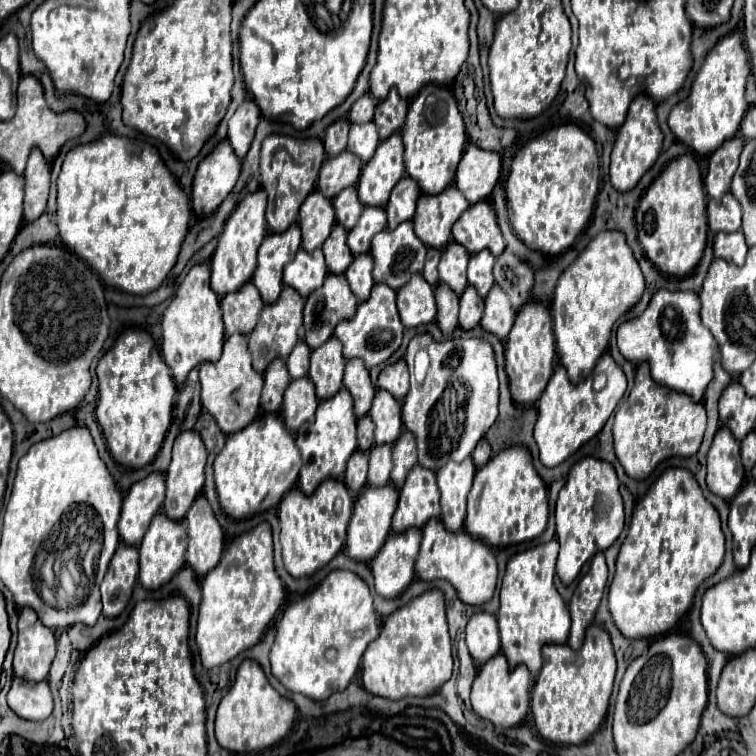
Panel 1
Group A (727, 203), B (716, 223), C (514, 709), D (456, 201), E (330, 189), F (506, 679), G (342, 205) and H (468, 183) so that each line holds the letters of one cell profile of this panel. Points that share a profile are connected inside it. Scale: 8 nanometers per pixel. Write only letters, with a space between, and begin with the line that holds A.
A B
C F
D
E
G
H

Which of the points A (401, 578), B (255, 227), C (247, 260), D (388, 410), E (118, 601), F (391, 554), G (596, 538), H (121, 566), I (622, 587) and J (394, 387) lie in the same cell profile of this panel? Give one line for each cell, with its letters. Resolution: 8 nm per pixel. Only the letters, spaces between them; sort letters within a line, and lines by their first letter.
A F
B C
D
E H
G
I
J

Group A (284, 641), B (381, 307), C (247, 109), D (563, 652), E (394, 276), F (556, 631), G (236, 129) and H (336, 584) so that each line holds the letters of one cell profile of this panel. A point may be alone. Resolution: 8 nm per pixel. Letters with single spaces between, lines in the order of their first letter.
A H
B
C G
D
E
F

